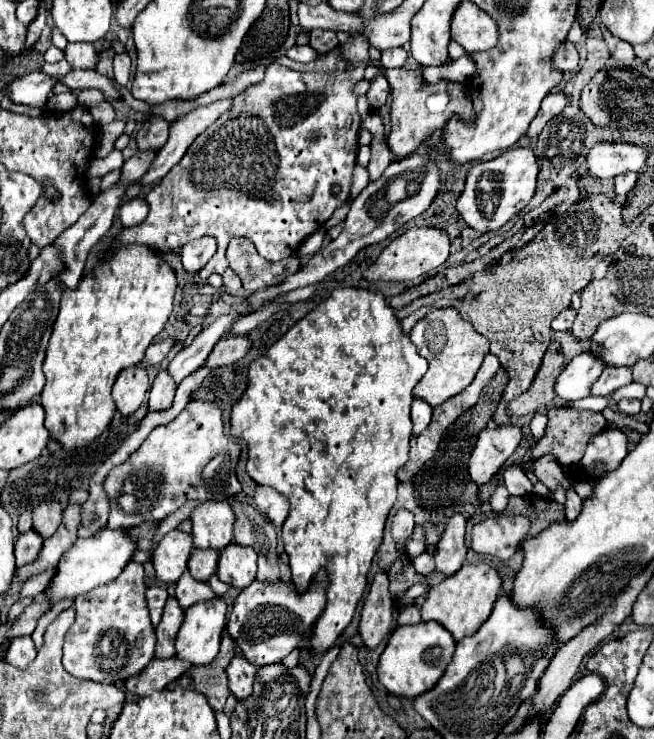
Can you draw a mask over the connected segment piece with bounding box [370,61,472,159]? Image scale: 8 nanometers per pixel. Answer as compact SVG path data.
M370 61L390 83L394 89L394 101L392 101L392 131L388 135L388 145L396 159L406 157L410 151L414 151L432 131L442 129L444 123L450 119L452 113L468 115L472 119L472 103L468 99L468 91L462 83L456 81L438 81L428 83L420 73L422 67L408 71L408 69L384 69L380 61Z

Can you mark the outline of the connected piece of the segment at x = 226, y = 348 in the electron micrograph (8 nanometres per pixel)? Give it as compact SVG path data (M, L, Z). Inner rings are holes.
M226 335L226 337L222 337L222 339L214 345L212 353L208 355L208 359L204 361L202 367L216 369L216 367L222 367L222 365L232 365L234 361L242 359L248 349L250 349L250 341L248 341L246 337Z

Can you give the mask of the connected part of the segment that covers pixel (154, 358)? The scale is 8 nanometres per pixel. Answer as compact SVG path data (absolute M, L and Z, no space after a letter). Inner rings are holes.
M162 339L158 343L152 343L148 349L146 349L146 355L144 355L144 361L148 361L150 365L158 365L166 355L168 351L172 349L174 345L174 339Z

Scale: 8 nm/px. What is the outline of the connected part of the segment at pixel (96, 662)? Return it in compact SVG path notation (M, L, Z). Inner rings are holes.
M130 561L112 583L76 597L76 621L66 633L62 657L68 673L98 683L122 683L126 677L138 675L154 659L156 637L144 591L144 569L140 563Z

